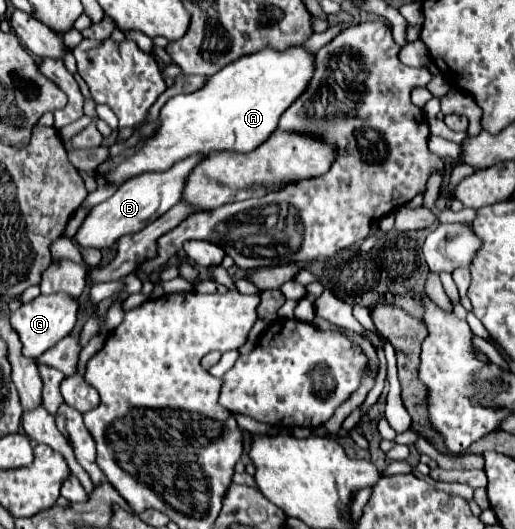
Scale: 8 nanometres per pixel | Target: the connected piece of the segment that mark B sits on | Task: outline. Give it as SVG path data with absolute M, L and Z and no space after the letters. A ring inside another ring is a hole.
M193 155L191 159L185 159L183 163L177 163L175 167L171 167L171 171L163 171L159 175L155 175L155 173L135 175L135 179L125 181L107 201L95 205L89 211L89 215L85 217L85 221L81 223L81 227L77 229L73 239L81 247L105 249L105 247L113 247L113 243L119 237L147 227L147 223L153 223L159 215L163 215L167 209L171 209L173 205L179 203L185 177L195 167L195 163L201 159L203 159L203 155Z

